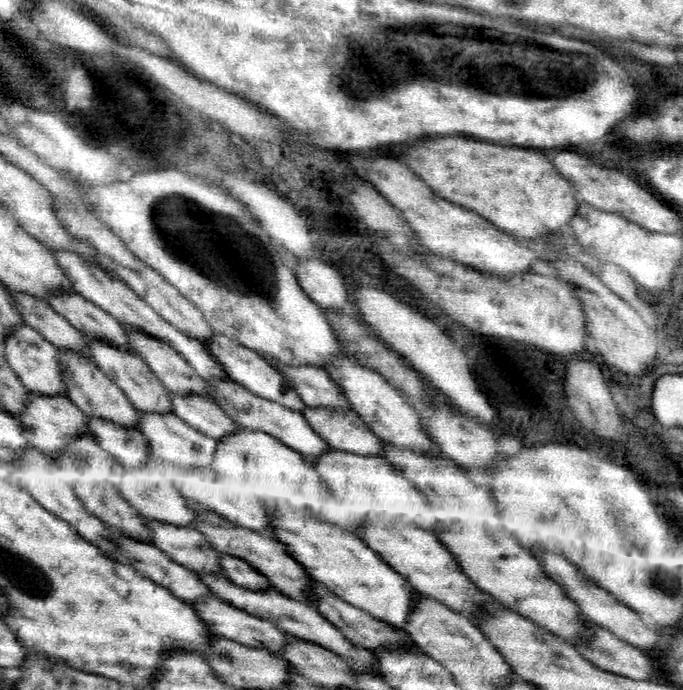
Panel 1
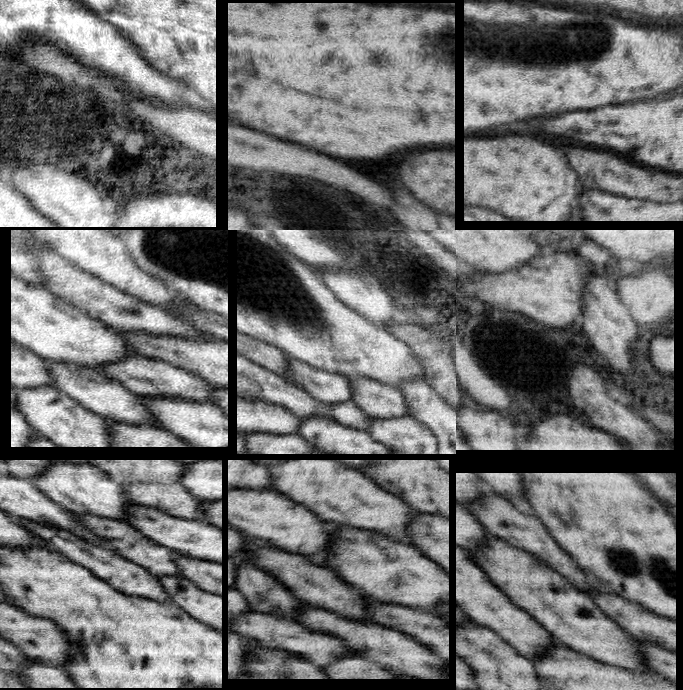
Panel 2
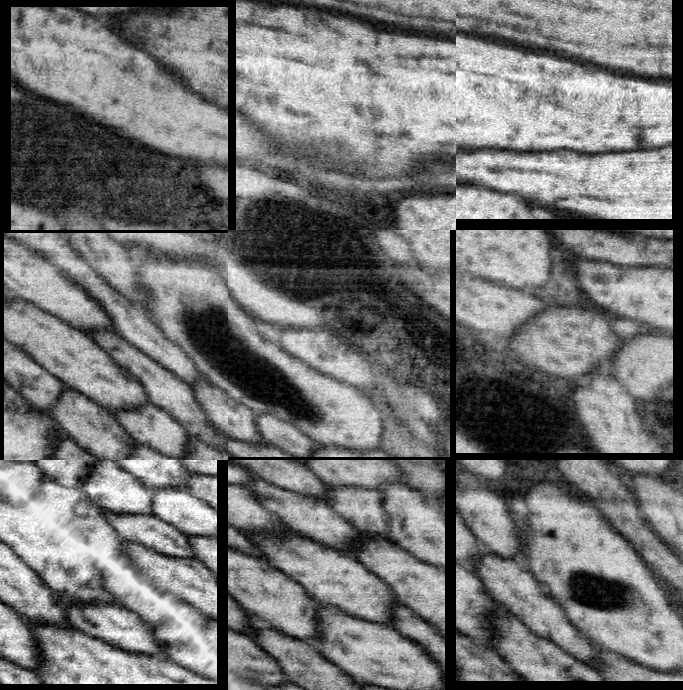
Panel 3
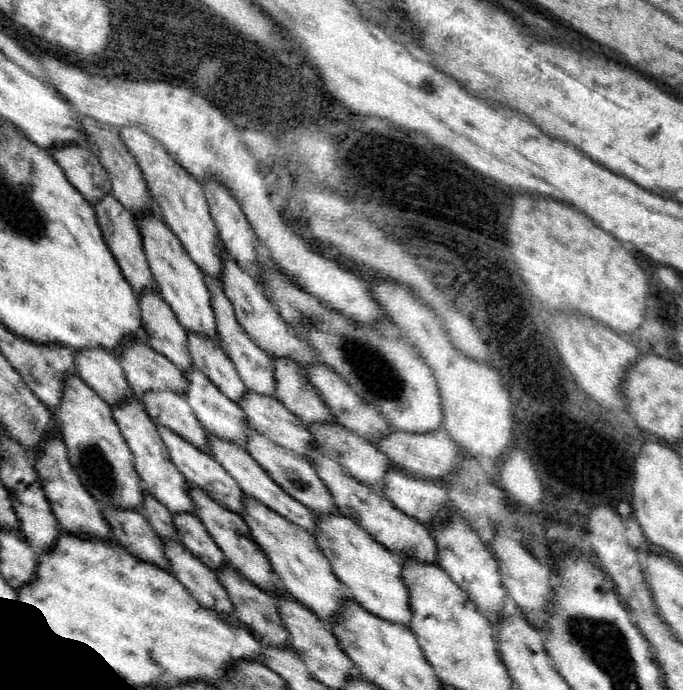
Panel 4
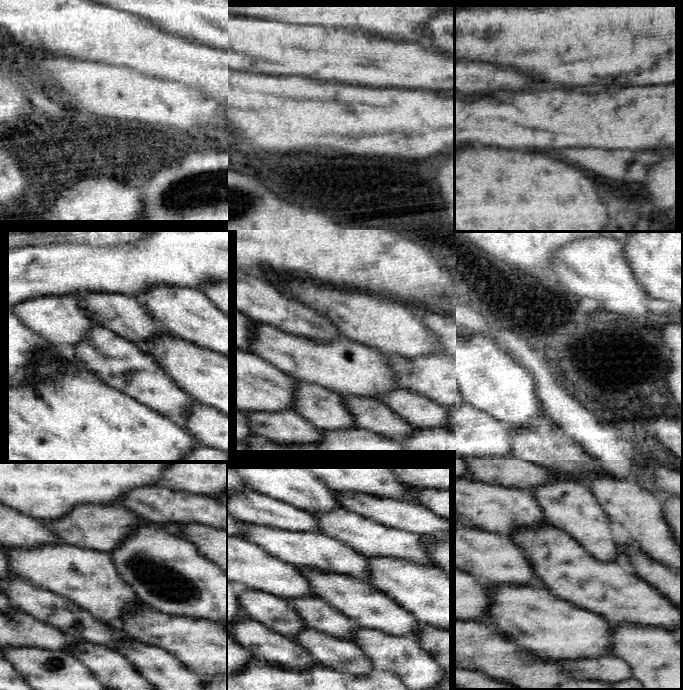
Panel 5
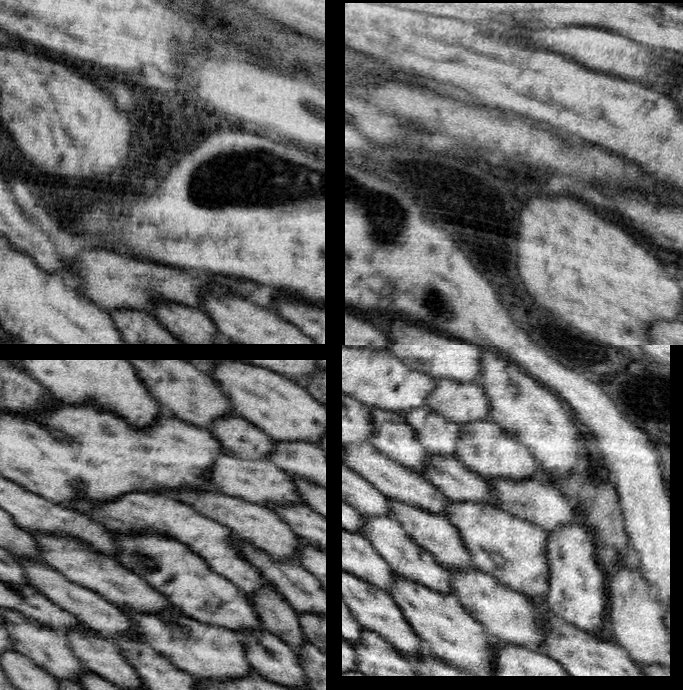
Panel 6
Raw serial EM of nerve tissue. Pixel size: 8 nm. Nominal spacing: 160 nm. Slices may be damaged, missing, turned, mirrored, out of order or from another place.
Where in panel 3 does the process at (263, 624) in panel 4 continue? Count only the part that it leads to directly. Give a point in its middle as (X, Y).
(242, 655)

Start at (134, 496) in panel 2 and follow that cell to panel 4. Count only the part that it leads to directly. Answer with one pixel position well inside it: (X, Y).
(202, 471)

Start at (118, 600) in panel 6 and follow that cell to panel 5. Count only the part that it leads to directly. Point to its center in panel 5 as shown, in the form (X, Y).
(88, 577)

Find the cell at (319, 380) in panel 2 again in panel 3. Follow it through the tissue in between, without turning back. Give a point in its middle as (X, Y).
(282, 434)

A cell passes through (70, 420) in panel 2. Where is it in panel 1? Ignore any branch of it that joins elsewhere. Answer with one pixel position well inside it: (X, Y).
(37, 362)

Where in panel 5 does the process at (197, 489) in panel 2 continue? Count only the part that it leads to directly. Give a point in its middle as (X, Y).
(369, 538)

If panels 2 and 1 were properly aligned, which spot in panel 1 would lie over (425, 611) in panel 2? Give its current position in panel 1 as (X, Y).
(419, 644)

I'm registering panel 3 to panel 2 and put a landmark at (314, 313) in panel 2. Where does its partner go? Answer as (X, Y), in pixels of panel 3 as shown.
(248, 353)

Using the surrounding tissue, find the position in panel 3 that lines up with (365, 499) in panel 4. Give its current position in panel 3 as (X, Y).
(352, 541)

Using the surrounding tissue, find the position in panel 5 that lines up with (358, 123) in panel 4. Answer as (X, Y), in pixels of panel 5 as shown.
(250, 156)

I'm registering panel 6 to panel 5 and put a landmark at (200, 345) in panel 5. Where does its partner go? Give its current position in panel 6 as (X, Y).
(208, 324)

